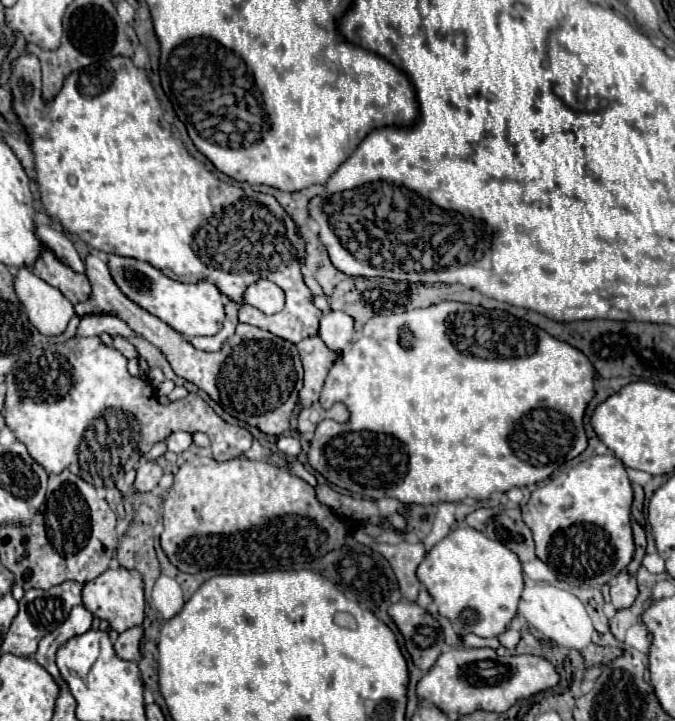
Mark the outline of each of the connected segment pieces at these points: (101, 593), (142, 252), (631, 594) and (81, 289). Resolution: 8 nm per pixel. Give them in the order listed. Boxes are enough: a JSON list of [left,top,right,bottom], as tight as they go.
[[83,568,145,632],[7,54,321,342],[611,570,637,608],[31,248,91,300]]

